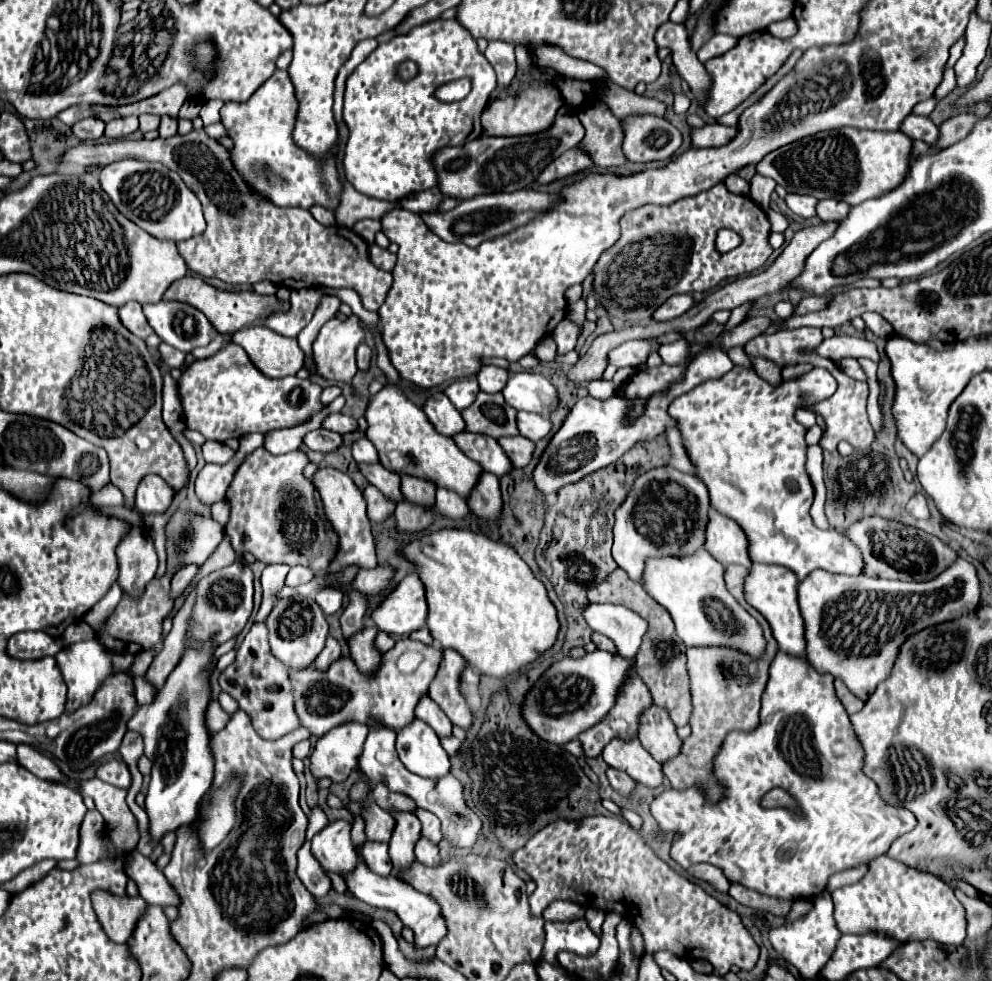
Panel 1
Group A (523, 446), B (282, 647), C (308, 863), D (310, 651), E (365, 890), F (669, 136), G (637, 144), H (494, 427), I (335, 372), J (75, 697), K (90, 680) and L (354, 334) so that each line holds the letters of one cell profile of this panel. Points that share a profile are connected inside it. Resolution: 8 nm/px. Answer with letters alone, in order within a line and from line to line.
A
B D
C
E
F G
H
I L
J K

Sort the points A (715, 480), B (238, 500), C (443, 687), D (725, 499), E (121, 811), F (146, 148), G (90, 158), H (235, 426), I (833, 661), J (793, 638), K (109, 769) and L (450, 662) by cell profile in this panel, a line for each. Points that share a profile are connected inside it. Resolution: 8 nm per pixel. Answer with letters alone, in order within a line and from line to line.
A D
B
C L
E
F G
H
I
J
K

